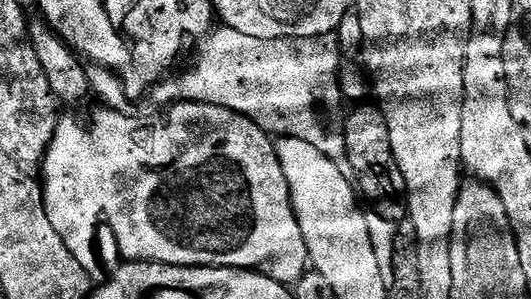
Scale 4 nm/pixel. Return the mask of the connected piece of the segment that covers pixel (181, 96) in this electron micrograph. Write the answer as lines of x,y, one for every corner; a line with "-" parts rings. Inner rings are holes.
221,25
210,30
196,47
193,64
178,79
167,77
150,88
147,99
159,107
182,102
226,107
255,121
270,136
299,137
299,141
315,145
332,163
345,163
344,138
329,131
317,108
321,86
334,82
337,58
343,55
336,34
317,39
260,39

